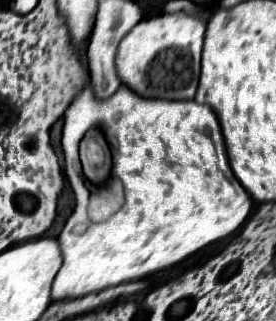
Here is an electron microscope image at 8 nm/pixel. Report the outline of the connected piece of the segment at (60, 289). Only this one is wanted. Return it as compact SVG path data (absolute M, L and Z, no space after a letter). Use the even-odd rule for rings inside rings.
M87 84L85 88L87 92L79 94L77 100L73 100L73 104L69 106L69 110L65 112L65 126L63 126L63 152L65 152L65 172L67 172L67 178L69 178L69 184L73 188L73 194L75 194L75 200L77 200L77 206L75 206L75 212L69 216L69 220L65 222L61 234L59 234L59 248L63 252L63 266L59 270L59 274L55 276L55 282L53 282L53 290L51 290L51 298L53 300L65 300L65 298L79 298L79 296L85 296L89 292L95 292L95 290L103 290L103 288L109 288L109 286L117 286L117 284L123 284L123 282L133 282L133 280L139 280L143 276L149 276L149 274L155 274L159 270L165 270L165 268L171 268L175 266L177 262L185 260L187 256L195 254L197 250L209 246L211 242L217 242L221 238L227 238L231 236L237 228L241 228L247 220L247 216L251 214L251 208L253 208L253 200L249 198L249 194L245 192L245 188L239 184L239 180L235 178L235 174L231 172L231 166L227 162L227 150L225 150L225 142L223 142L223 134L221 134L221 128L219 128L219 120L215 116L215 112L207 106L207 104L197 104L193 100L183 100L183 102L175 102L175 100L145 100L133 92L129 92L129 88L125 86L119 86L119 90L115 92L113 98L109 100L103 100L103 102L97 102L97 98L93 98L93 94L89 92L91 90L91 84ZM83 124L89 124L89 128L93 124L101 124L101 128L106 135L113 136L116 141L111 142L106 138L111 154L113 154L113 174L123 182L125 186L125 204L123 208L113 214L111 218L103 220L103 222L93 222L89 220L89 200L91 200L91 190L93 185L85 178L82 171L82 165L79 159L79 141L83 138L83 134L87 132L87 126Z

